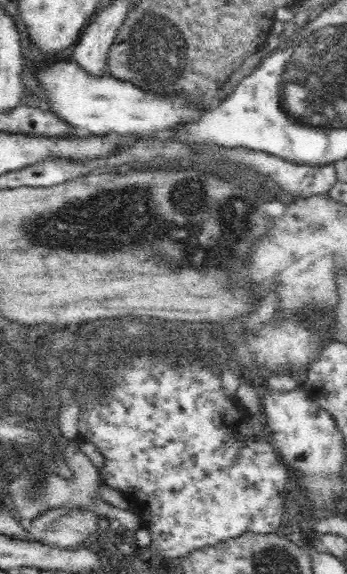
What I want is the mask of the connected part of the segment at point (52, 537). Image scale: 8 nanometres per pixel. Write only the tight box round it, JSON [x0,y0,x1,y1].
[28,508,97,549]

